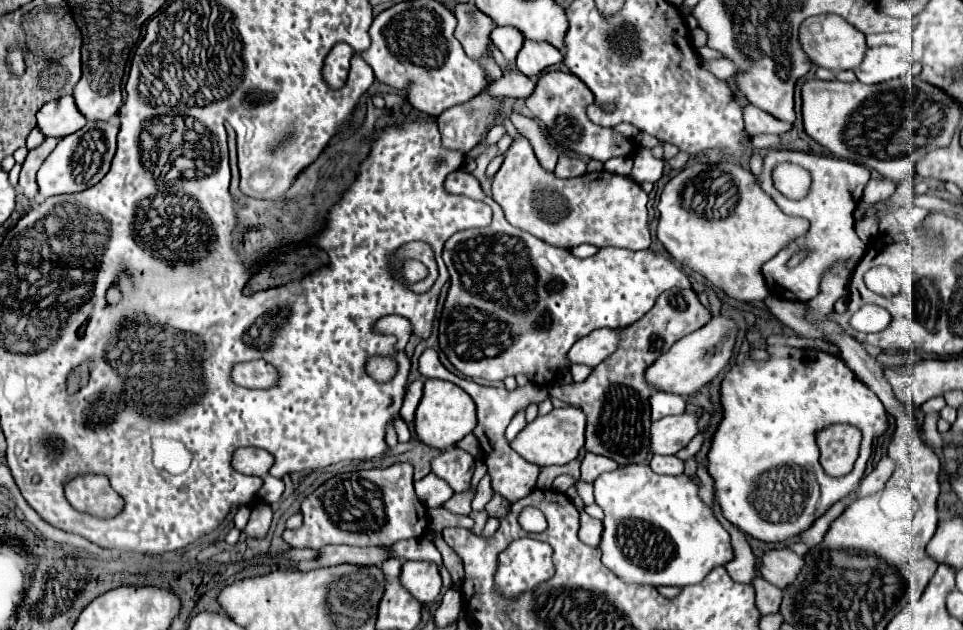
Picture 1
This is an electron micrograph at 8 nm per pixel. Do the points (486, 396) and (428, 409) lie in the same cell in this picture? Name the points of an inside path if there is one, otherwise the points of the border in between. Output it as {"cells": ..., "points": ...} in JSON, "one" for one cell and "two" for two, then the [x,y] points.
{"cells":"two","points":[[424,378],[438,378],[451,381],[472,397],[477,410],[477,425],[472,434]]}

